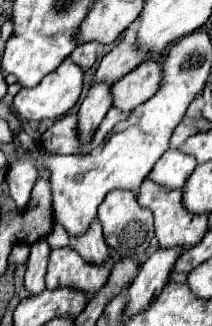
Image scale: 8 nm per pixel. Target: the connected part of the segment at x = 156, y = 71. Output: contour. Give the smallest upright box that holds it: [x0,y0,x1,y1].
[111,61,161,113]

